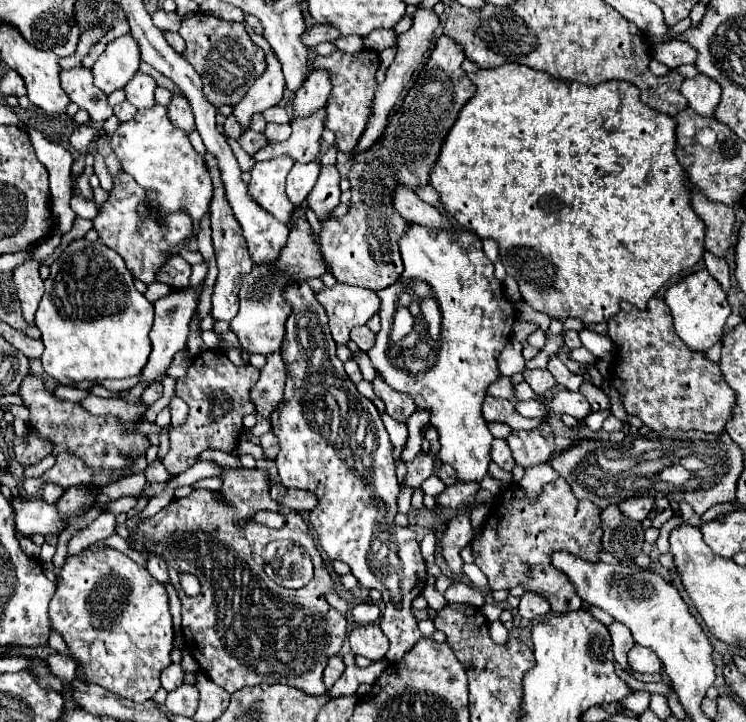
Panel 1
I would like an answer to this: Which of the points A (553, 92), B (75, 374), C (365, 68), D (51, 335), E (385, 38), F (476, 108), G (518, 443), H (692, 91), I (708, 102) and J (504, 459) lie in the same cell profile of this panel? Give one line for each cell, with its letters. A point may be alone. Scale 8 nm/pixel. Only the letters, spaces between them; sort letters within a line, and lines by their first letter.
A F
B D
C
E
G
H I
J

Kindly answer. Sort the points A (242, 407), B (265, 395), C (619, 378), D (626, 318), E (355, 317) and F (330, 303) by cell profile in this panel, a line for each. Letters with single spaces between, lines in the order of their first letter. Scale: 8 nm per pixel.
A
B
C D
E F

